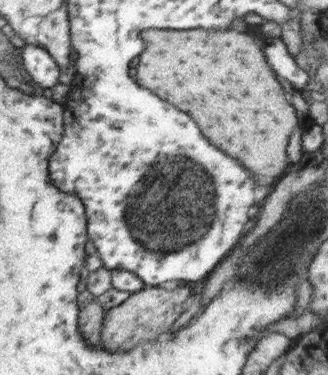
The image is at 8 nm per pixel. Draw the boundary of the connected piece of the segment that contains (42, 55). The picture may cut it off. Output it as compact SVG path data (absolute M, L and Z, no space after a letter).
M26 45L22 52L22 65L36 84L52 89L60 78L60 68L52 55L44 47Z

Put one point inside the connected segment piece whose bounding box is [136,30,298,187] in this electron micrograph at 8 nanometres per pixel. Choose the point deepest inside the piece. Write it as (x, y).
(221, 78)

